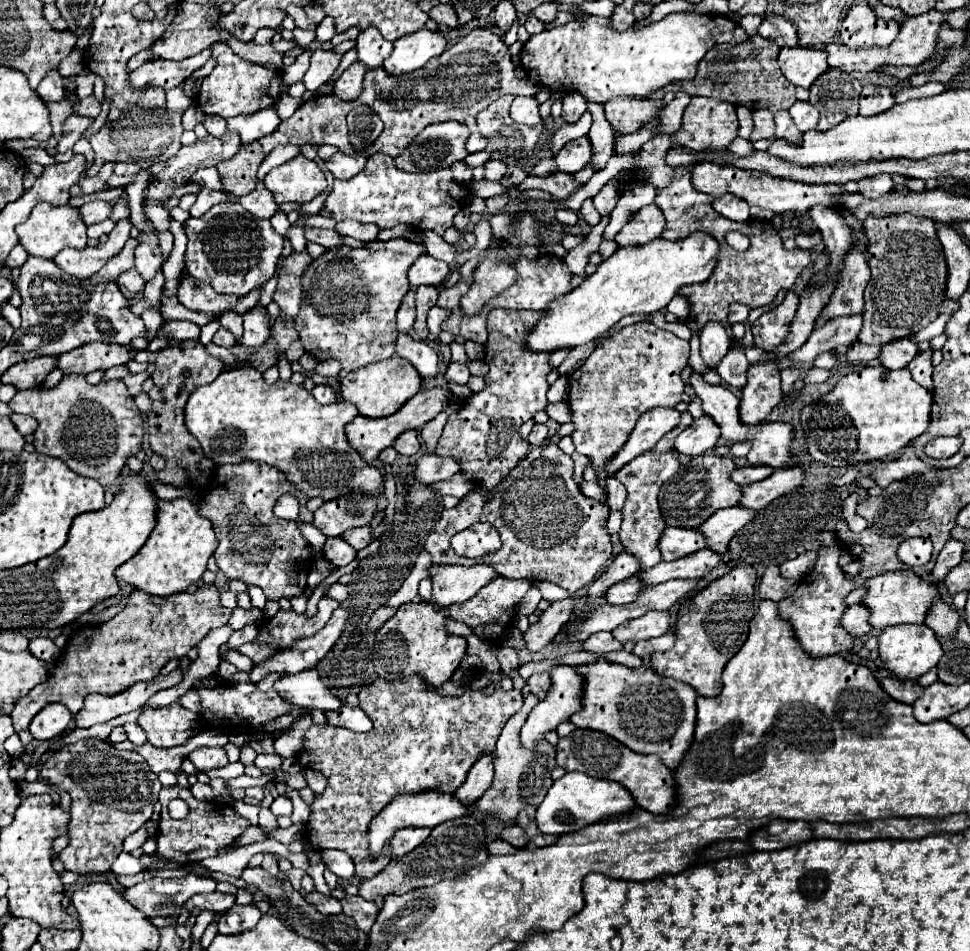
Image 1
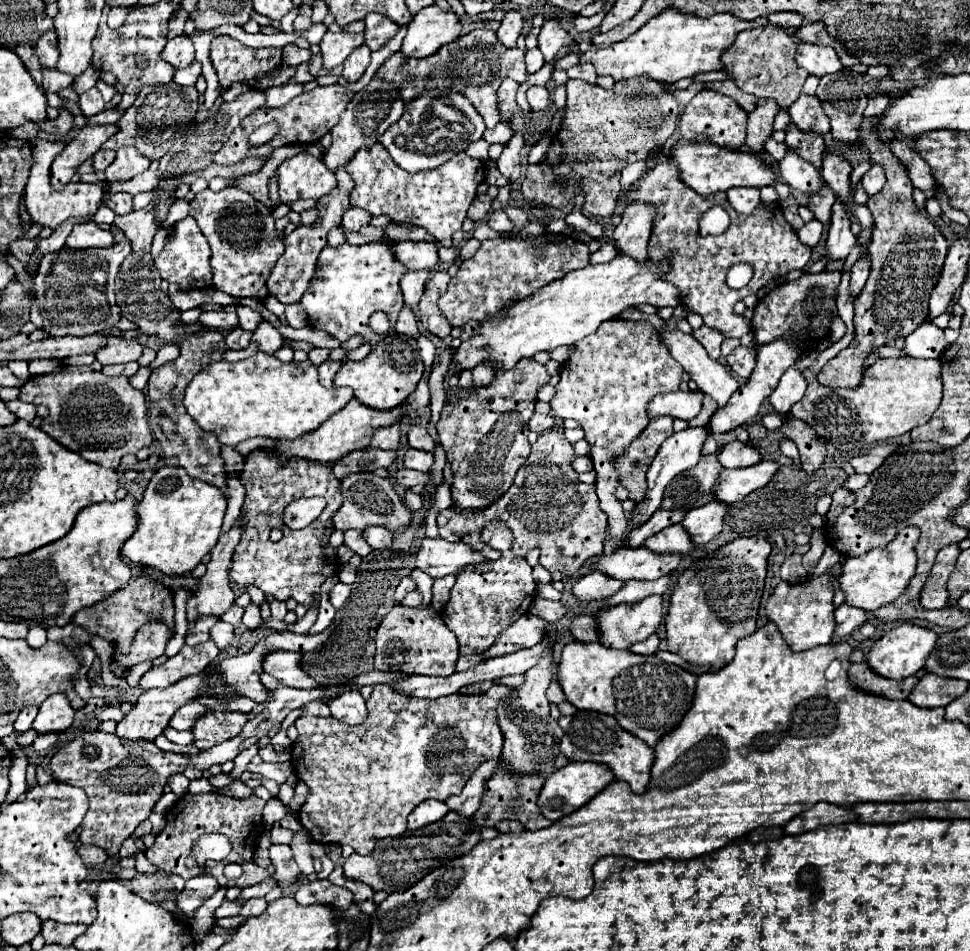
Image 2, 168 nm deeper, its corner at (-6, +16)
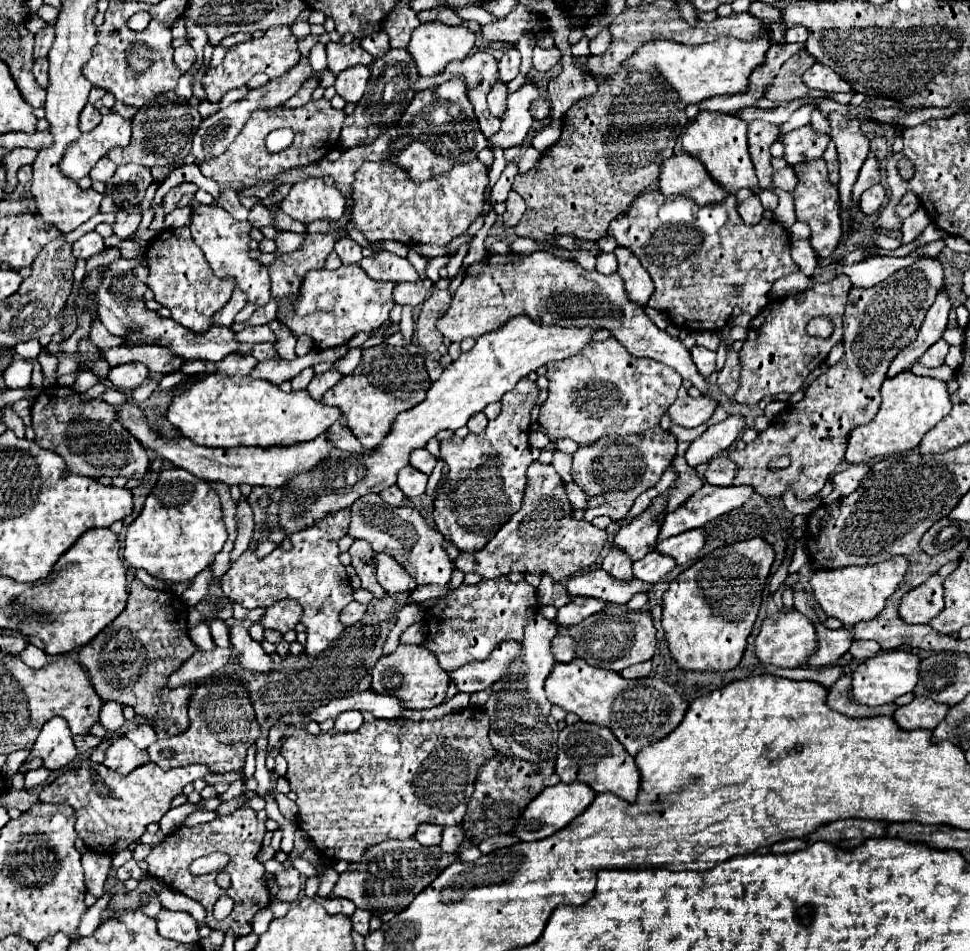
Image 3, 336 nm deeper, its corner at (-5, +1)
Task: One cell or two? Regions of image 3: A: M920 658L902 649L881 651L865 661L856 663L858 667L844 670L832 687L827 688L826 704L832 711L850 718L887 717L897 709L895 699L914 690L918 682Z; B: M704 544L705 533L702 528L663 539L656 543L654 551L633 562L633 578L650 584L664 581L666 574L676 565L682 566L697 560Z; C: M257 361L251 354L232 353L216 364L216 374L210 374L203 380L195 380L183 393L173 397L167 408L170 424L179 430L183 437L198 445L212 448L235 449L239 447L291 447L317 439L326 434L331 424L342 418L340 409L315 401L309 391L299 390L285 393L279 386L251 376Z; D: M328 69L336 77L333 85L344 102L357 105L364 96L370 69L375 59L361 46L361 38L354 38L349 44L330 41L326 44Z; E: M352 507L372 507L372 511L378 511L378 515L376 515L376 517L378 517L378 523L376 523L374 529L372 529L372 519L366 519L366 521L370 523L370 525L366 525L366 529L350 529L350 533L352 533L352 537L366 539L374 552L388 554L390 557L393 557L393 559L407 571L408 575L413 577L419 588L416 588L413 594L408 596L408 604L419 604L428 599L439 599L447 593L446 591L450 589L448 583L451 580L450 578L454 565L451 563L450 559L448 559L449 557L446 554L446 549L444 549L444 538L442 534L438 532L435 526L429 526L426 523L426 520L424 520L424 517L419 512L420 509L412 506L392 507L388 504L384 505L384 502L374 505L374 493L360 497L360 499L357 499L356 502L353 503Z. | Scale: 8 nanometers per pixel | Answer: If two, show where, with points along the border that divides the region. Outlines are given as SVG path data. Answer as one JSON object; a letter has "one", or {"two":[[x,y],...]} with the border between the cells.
{"A":{"two":[[850,671],[850,694],[859,704],[875,706],[893,702]]},"B":{"two":[[654,550],[670,557],[676,564]]},"C":{"two":[[216,374],[224,376],[250,375]]},"D":{"two":[[368,66],[356,64],[344,68],[335,76]]},"E":{"two":[[447,584],[436,585],[428,583],[419,586]]}}

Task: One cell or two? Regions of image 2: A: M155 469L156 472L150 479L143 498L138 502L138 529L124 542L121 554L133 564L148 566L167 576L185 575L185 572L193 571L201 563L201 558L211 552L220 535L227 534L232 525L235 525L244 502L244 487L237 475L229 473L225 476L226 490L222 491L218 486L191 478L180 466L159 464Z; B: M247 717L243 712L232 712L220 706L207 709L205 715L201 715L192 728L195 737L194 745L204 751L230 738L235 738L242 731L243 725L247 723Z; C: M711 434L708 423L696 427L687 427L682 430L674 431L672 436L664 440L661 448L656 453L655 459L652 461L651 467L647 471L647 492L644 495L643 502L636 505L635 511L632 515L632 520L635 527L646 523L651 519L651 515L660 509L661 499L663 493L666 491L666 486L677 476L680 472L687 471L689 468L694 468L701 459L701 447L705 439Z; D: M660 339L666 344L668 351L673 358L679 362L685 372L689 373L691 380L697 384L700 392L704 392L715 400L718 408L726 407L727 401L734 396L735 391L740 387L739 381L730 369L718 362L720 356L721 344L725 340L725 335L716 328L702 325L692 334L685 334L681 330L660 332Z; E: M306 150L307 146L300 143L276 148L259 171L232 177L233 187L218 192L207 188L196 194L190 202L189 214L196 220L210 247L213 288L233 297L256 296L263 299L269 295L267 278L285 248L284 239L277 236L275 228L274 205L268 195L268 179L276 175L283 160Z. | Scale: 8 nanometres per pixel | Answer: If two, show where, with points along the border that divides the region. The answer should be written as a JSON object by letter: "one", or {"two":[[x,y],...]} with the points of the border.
{"A":{"two":[[224,491],[223,494],[227,507],[221,522],[220,531],[222,533]]},"B":"one","C":"one","D":{"two":[[691,335],[704,348],[716,360]]},"E":{"two":[[233,187],[236,186],[243,189],[272,209]]}}

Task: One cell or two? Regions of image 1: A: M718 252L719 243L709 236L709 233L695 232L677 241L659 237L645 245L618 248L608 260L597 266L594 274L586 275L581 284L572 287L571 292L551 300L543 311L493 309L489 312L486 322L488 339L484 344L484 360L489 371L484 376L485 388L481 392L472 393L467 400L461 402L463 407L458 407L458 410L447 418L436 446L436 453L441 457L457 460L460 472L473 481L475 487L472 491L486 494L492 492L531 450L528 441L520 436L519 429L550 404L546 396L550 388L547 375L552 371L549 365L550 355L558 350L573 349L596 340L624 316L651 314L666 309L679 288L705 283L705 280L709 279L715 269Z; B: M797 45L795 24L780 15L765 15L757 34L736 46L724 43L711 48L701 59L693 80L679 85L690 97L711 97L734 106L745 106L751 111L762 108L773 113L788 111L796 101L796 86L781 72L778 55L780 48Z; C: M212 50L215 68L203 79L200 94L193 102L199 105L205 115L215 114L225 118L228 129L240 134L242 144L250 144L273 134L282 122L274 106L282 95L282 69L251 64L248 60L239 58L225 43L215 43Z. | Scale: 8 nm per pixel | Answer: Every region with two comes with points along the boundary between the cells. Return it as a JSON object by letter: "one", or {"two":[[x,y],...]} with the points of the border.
{"A":{"two":[[542,311],[540,317],[527,331],[523,343],[530,351],[544,351],[550,354]]},"B":{"two":[[757,33],[767,39],[772,39],[780,47]]},"C":{"two":[[273,105],[262,107],[257,111],[232,115],[226,119]]}}

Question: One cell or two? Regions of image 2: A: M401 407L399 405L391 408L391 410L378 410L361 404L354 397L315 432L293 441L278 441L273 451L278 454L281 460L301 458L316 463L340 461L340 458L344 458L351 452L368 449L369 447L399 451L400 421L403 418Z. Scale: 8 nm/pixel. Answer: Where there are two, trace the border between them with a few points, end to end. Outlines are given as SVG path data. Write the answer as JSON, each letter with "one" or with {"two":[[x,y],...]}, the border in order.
{"A":{"two":[[399,421],[377,430],[370,439],[371,446]]}}

